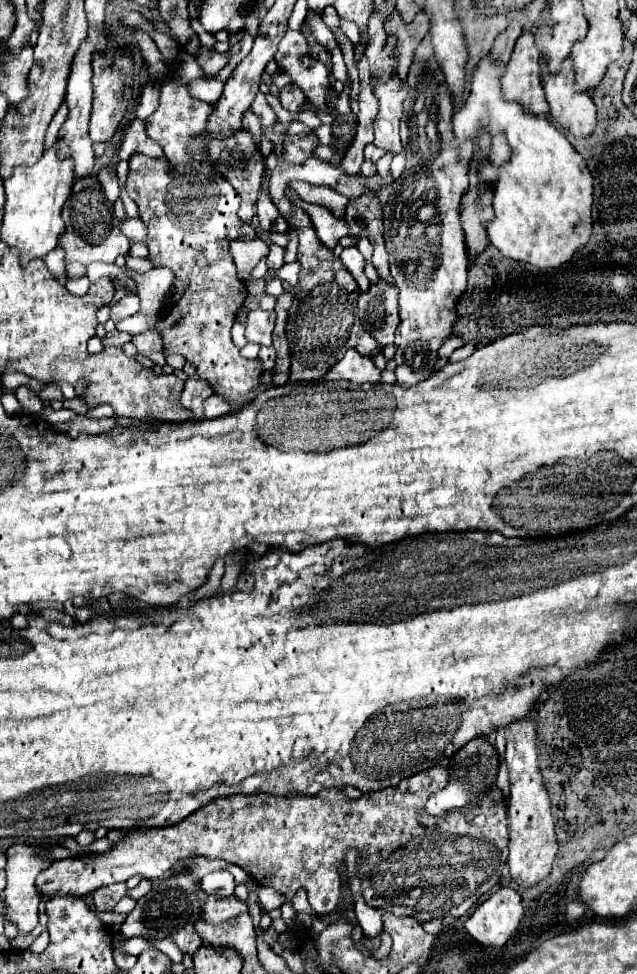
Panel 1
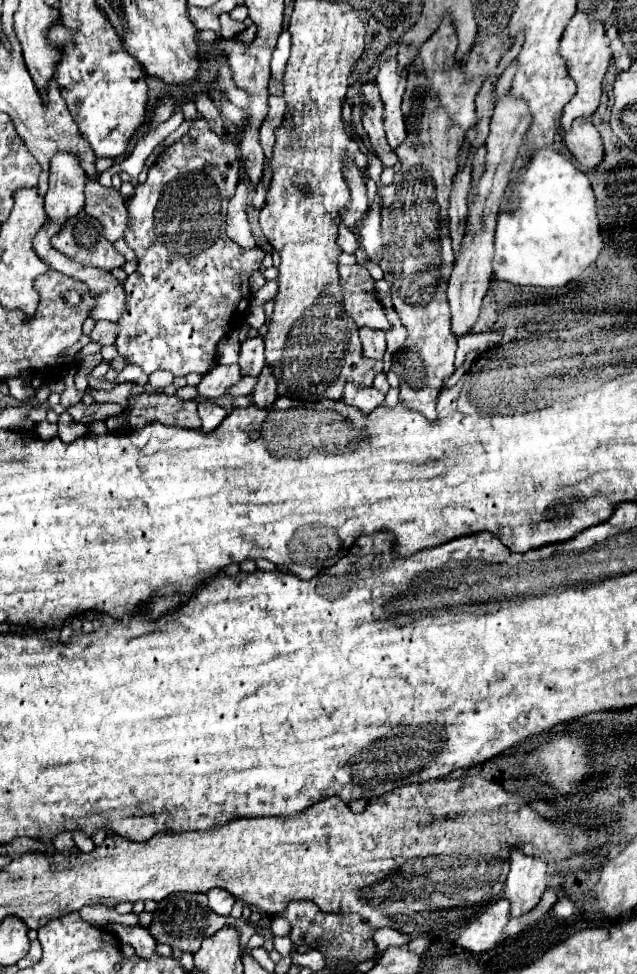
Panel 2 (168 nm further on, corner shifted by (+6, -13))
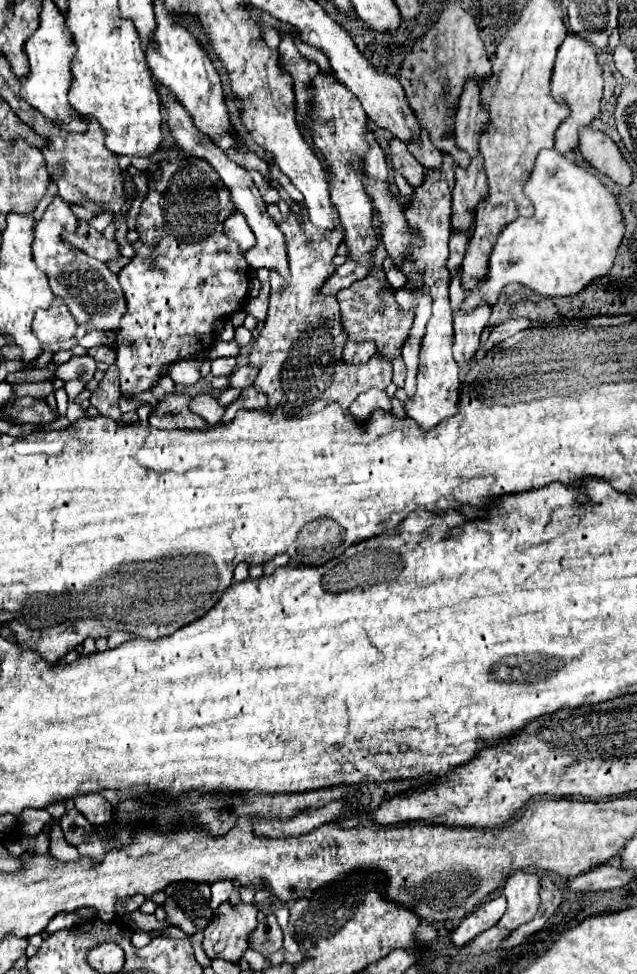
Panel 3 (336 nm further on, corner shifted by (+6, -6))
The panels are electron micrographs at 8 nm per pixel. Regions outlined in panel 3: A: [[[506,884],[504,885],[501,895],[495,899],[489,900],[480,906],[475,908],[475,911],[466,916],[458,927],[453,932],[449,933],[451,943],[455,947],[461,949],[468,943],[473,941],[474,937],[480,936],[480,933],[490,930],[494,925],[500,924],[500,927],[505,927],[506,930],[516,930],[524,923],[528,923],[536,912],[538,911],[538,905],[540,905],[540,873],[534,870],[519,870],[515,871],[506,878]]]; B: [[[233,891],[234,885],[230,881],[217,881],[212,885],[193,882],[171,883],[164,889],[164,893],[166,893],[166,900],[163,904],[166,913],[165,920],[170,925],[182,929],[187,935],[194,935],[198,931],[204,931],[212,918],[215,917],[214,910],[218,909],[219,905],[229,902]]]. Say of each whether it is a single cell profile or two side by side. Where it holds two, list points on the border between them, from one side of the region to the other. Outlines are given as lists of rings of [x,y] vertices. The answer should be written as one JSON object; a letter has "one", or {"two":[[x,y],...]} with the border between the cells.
{"A":{"two":[[501,894],[506,899],[506,908],[497,921],[498,923]]},"B":{"two":[[210,885],[208,903],[213,910]]}}

